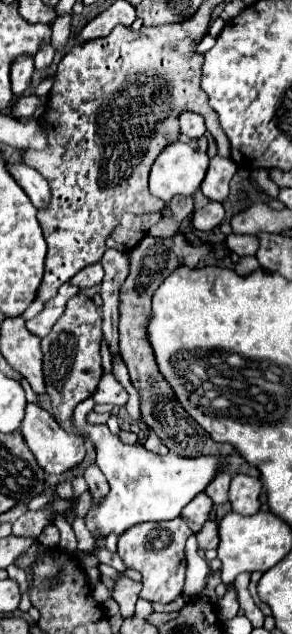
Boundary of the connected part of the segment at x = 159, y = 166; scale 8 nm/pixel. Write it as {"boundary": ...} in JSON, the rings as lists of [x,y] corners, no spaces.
{"boundary":[[[174,141],[162,149],[150,169],[150,193],[168,203],[174,195],[194,195],[209,165],[207,152]]]}

